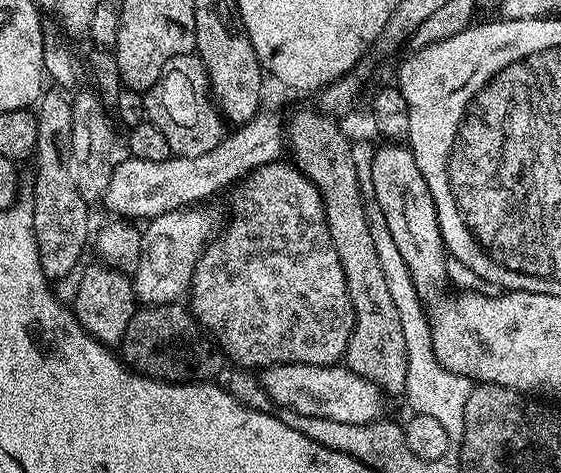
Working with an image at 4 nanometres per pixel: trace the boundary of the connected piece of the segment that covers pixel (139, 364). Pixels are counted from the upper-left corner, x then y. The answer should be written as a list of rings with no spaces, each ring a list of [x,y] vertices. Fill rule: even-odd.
[[[185,304],[147,305],[135,308],[132,319],[128,323],[128,331],[124,331],[124,339],[120,346],[120,357],[134,372],[151,377],[157,381],[214,381],[217,373],[223,372],[224,354],[212,340],[209,333],[198,324],[198,321]]]

